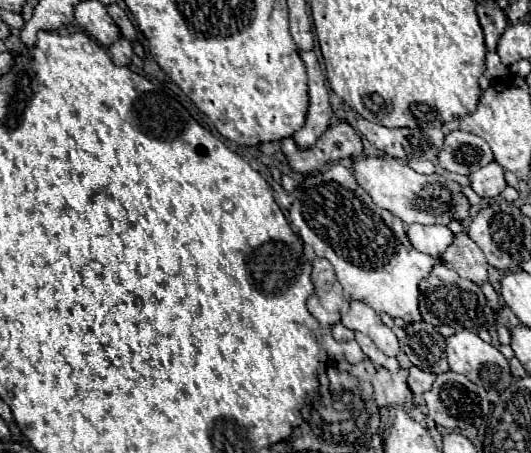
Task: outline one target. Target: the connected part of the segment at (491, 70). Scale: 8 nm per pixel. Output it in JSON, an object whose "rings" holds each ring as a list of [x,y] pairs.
{"rings":[[[487,52],[487,58],[485,58],[485,72],[483,72],[483,76],[479,78],[481,90],[487,90],[497,78],[507,76],[507,74],[509,74],[509,68],[507,68],[505,64],[501,64],[497,52]]]}

